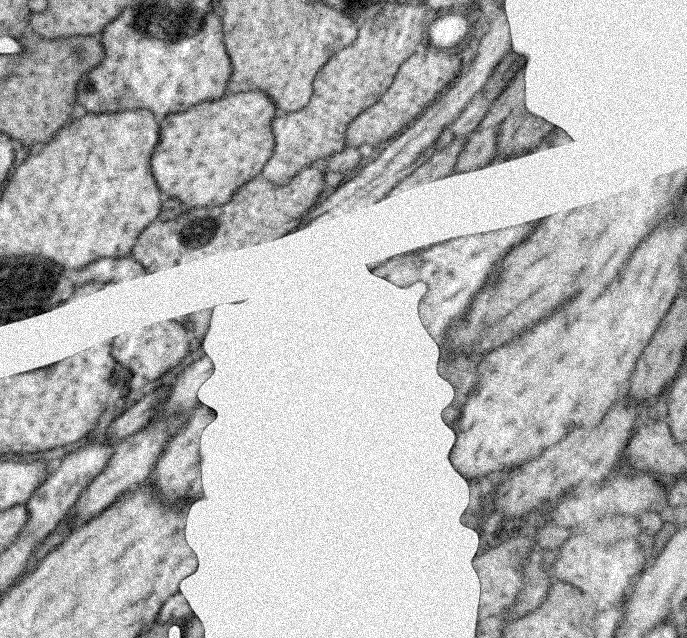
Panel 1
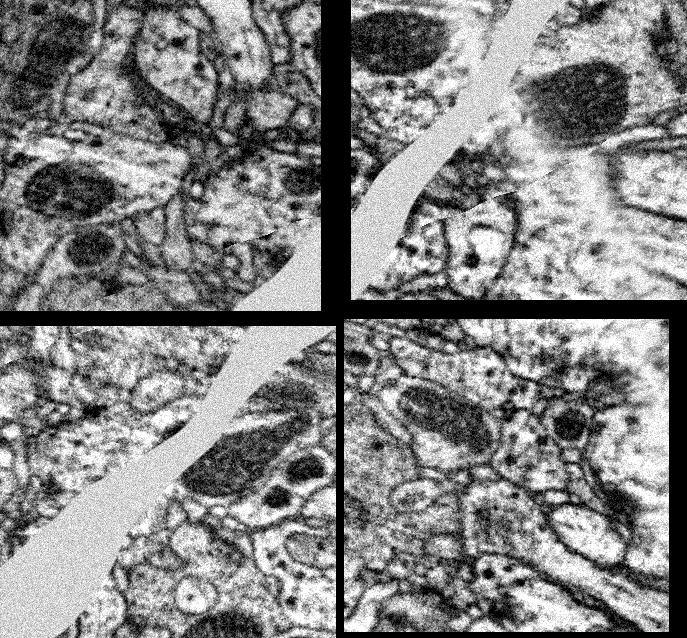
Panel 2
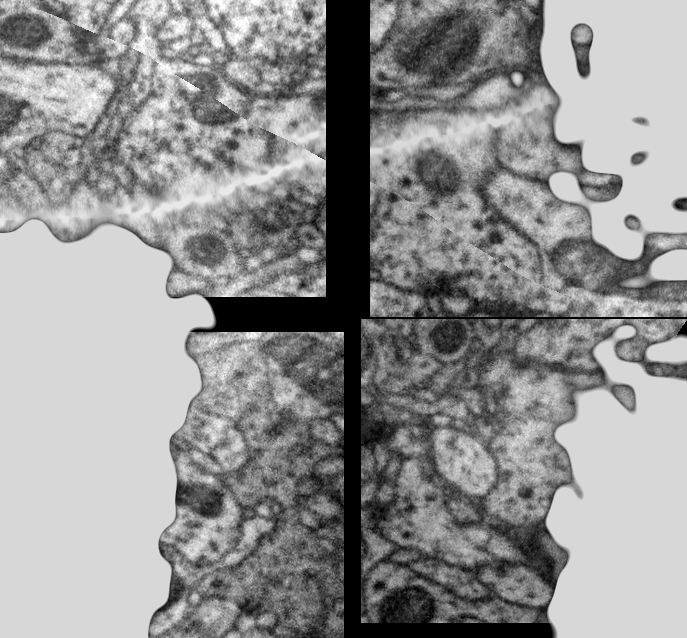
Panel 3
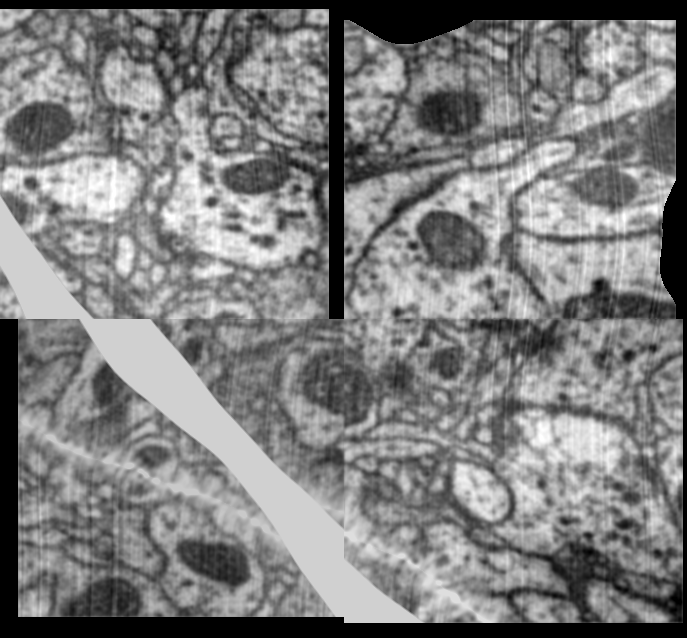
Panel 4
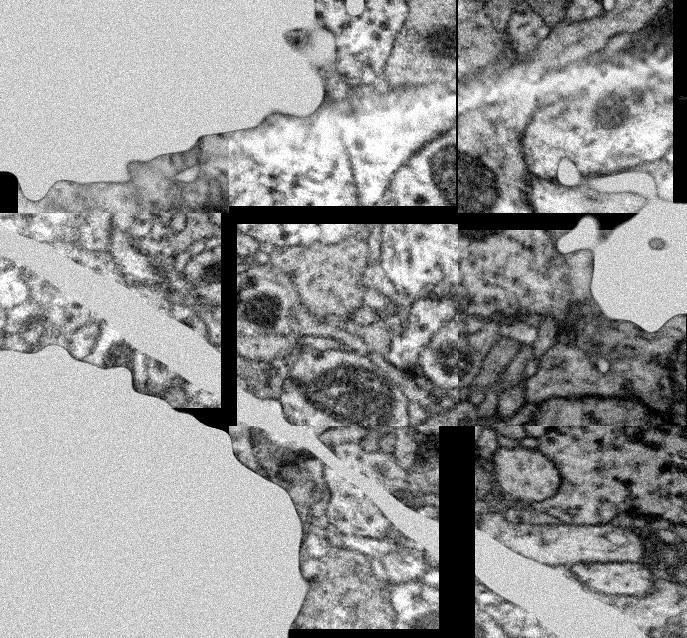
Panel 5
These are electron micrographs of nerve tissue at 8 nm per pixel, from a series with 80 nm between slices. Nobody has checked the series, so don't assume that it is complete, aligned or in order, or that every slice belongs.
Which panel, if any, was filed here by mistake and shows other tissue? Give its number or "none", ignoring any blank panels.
1

